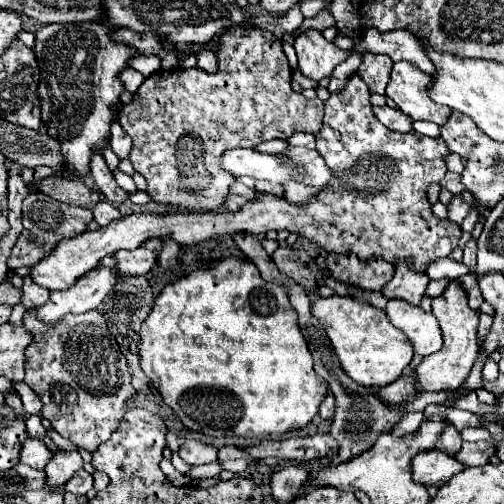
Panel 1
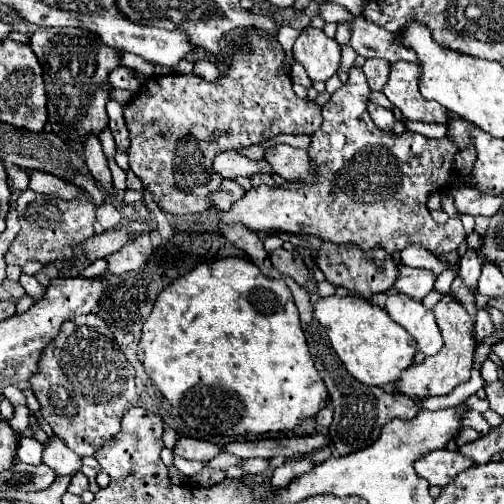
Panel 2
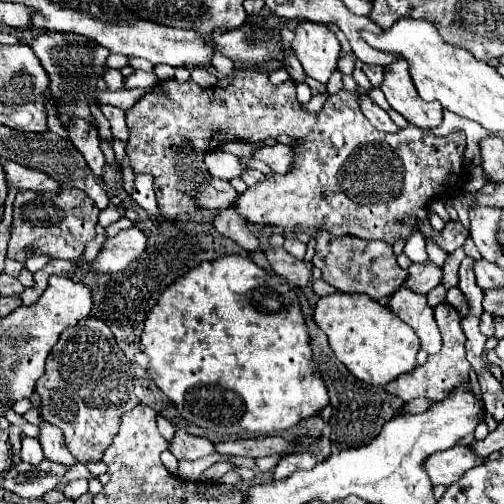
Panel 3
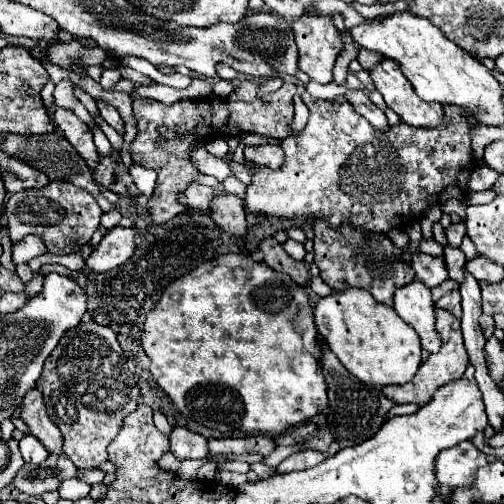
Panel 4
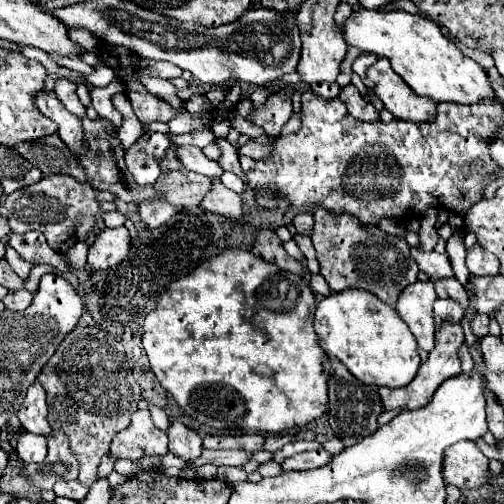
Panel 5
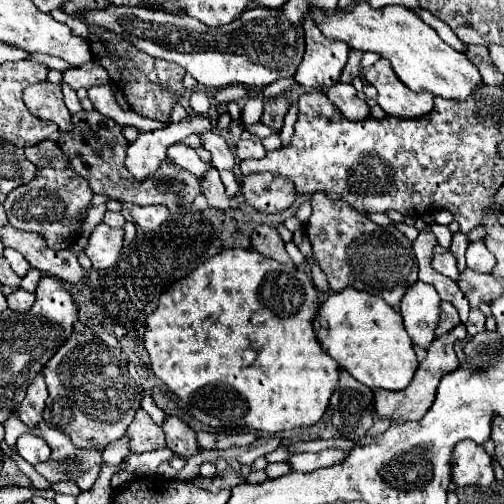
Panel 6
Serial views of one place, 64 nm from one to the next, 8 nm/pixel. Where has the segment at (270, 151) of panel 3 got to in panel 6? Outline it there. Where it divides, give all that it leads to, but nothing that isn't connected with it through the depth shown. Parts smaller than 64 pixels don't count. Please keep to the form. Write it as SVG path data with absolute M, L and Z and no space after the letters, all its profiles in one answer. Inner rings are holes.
M252 136L250 140L240 140L236 148L236 158L246 160L246 158L256 158L260 160L266 154L266 148L262 146L261 139L258 136Z

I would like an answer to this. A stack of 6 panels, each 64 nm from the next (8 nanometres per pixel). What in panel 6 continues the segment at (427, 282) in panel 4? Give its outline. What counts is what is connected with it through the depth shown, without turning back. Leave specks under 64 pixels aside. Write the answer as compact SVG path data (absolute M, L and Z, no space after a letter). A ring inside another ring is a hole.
M450 252L444 254L434 254L432 256L432 268L452 280L458 280L458 268L456 268L456 258Z

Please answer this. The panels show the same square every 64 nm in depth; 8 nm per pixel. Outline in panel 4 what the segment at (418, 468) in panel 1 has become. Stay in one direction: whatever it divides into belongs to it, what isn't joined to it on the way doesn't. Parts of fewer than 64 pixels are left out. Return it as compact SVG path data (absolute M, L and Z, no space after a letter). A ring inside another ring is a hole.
M460 442L436 456L434 474L438 484L458 488L462 484L472 484L474 470L484 464L488 464L484 452L480 452L472 442Z

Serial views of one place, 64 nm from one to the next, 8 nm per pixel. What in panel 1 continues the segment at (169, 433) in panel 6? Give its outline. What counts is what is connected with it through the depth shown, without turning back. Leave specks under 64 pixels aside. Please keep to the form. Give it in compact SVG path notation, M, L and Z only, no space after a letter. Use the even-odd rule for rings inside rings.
M186 440L180 450L178 450L180 458L188 464L188 466L198 466L198 464L210 464L216 462L216 454L218 450L210 444L202 444L196 440Z

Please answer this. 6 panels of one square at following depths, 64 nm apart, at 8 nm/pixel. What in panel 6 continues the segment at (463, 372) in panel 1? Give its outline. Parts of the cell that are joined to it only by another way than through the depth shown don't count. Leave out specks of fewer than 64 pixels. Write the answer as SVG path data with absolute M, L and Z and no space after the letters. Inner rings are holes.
M458 324L450 332L446 332L442 336L436 336L434 342L428 348L426 360L420 362L418 372L412 378L408 388L396 390L396 392L394 390L374 390L374 396L376 396L376 416L388 416L394 422L418 420L432 406L432 400L434 400L434 394L436 394L436 388L438 388L442 376L446 376L446 374L450 374L450 372L454 372L458 368L458 358L456 358L456 352L454 352L454 344L458 340L466 338L466 336L468 336L468 332L466 332L464 324Z

